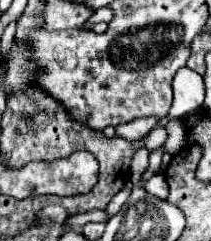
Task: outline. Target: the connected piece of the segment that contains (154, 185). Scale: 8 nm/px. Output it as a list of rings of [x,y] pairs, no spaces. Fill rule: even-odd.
[[[161,174],[151,176],[143,188],[145,188],[149,194],[153,194],[153,196],[157,196],[157,198],[163,198],[163,200],[167,200],[167,196],[169,196],[169,186],[167,186],[167,182],[165,182],[165,178],[163,178]]]

